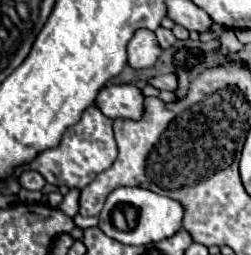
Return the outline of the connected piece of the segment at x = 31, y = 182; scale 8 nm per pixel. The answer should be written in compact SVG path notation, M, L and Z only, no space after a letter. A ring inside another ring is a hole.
M25 170L21 176L19 176L19 184L27 190L43 190L45 186L45 178L35 172L35 170Z

